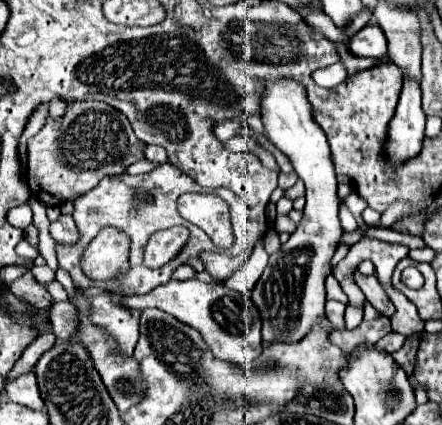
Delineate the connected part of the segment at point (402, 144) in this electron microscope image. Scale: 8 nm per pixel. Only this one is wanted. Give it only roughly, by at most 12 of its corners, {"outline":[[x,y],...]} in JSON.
{"outline":[[406,77],[390,121],[388,163],[420,153],[426,121],[422,89]]}

